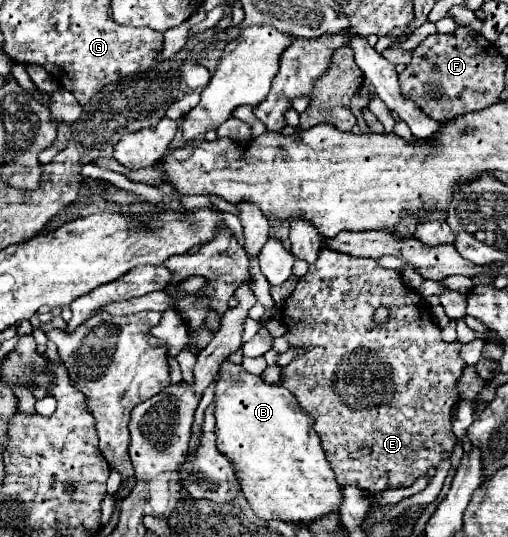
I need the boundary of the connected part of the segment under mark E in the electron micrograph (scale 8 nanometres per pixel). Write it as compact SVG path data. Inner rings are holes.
M322 249L318 261L310 265L294 293L286 299L282 319L288 327L290 345L306 347L306 355L296 357L282 369L280 385L292 391L302 409L314 417L314 429L342 487L356 485L368 493L410 487L430 467L440 465L440 461L452 455L452 415L458 403L456 379L466 365L458 355L462 343L442 339L442 329L434 321L430 305L420 293L404 285L398 271L384 269L374 259ZM380 305L390 309L390 319L386 325L376 327L372 317ZM362 447L368 447L370 453L352 457Z

